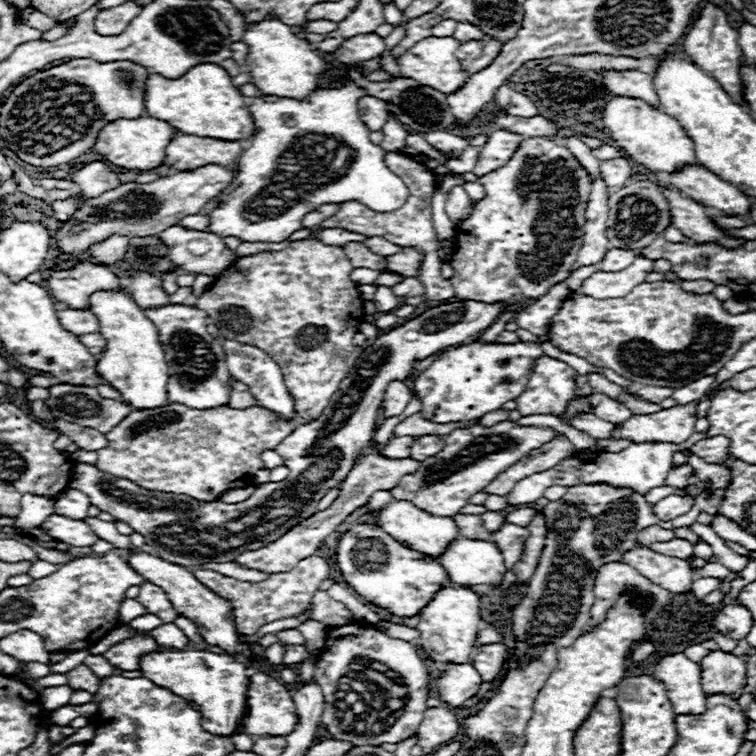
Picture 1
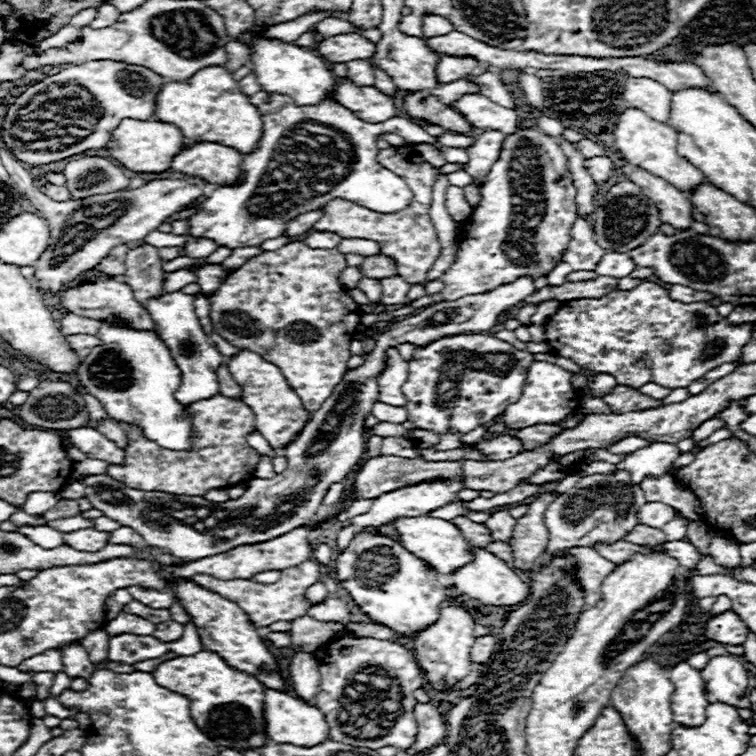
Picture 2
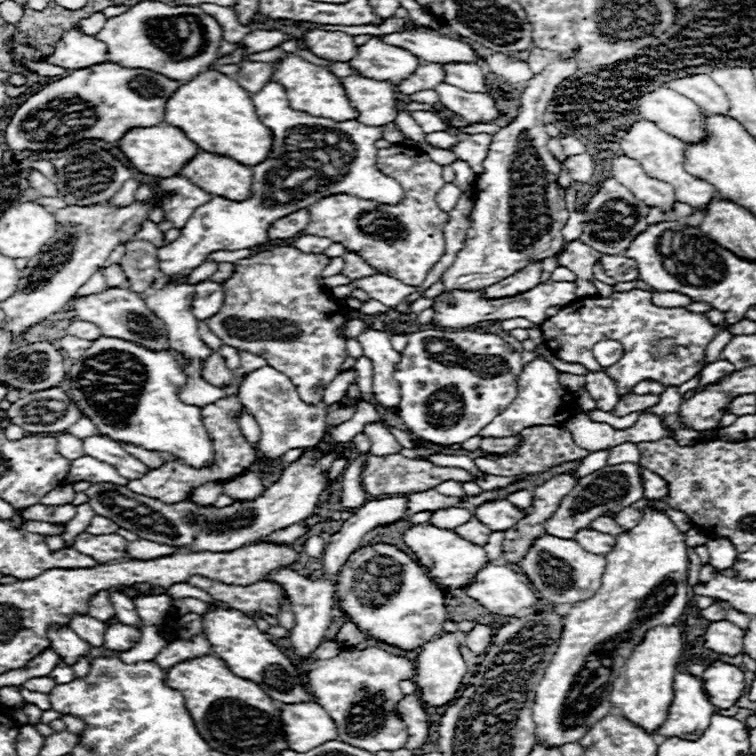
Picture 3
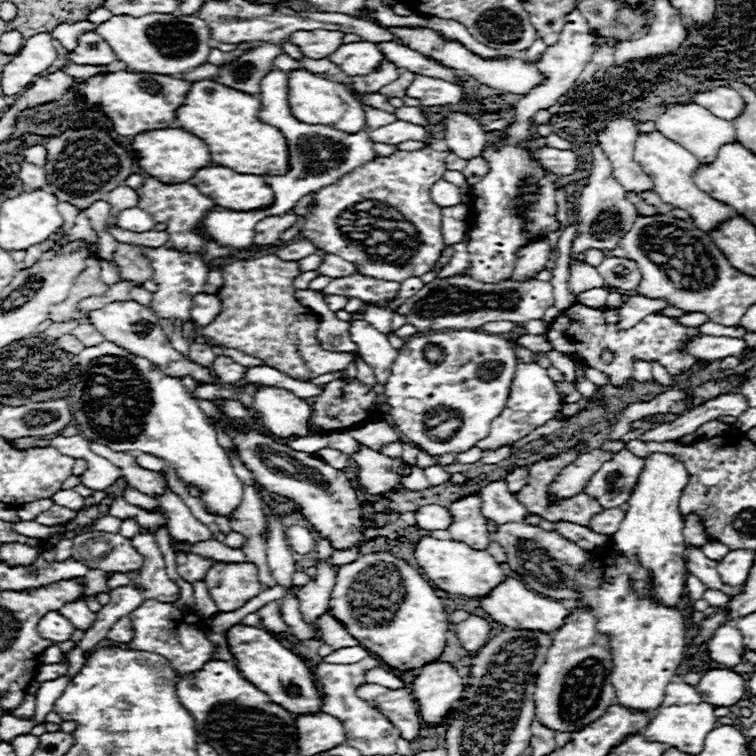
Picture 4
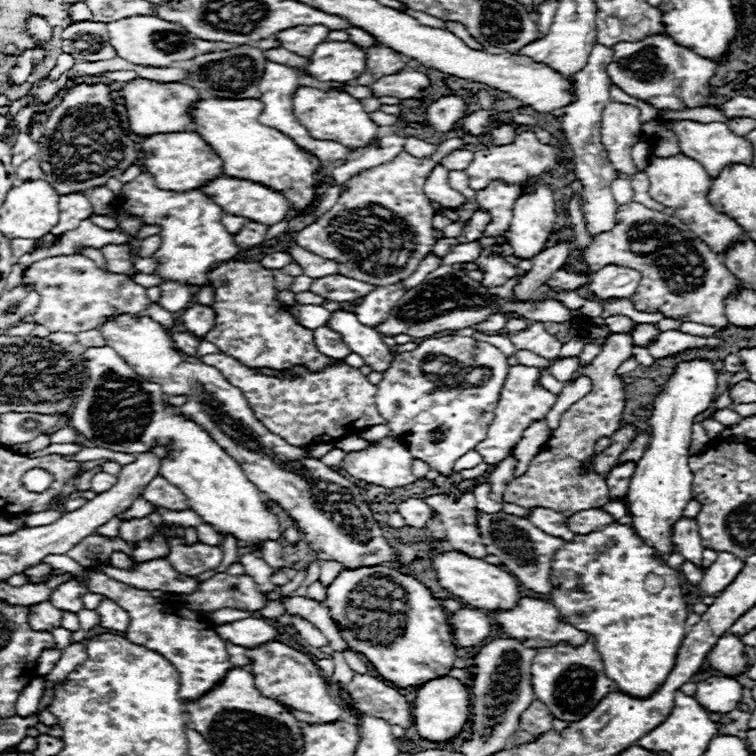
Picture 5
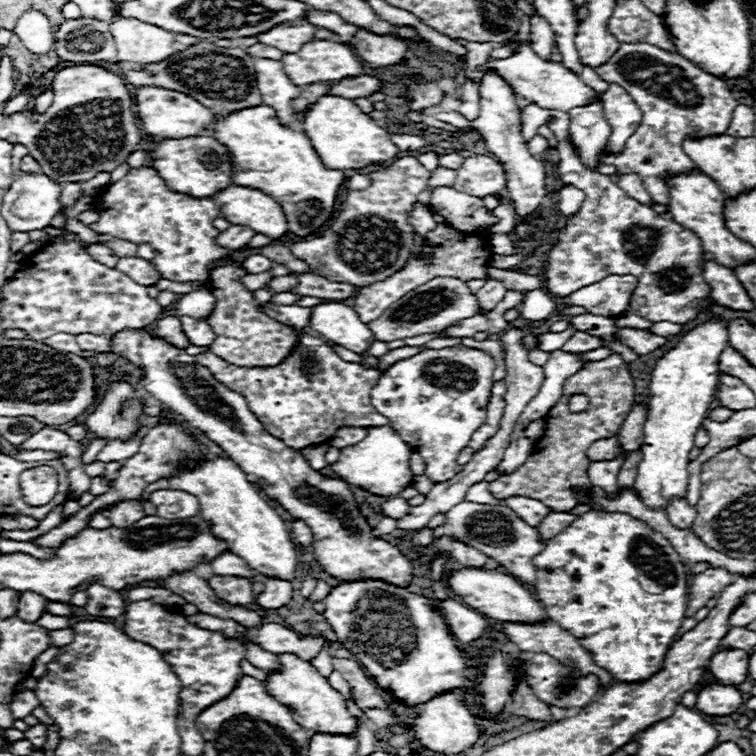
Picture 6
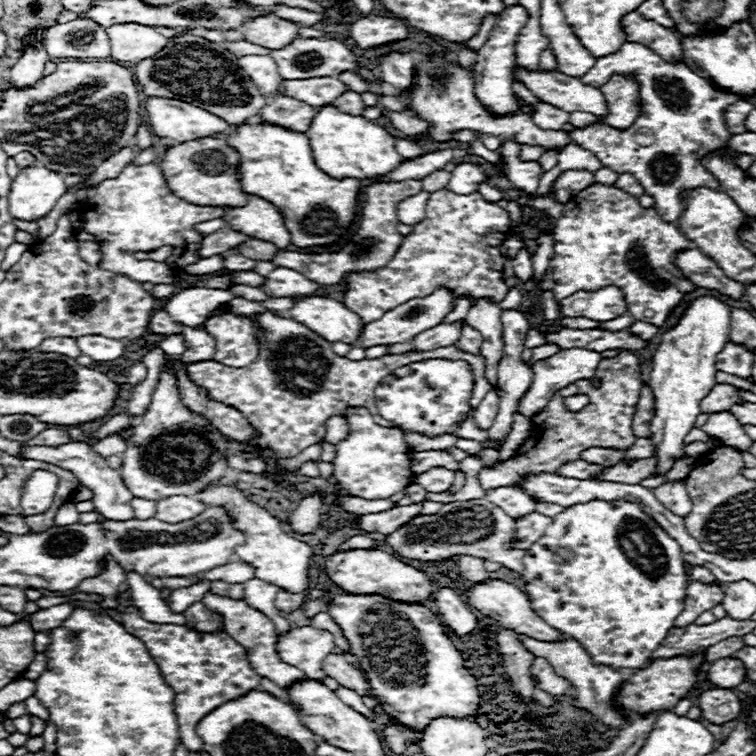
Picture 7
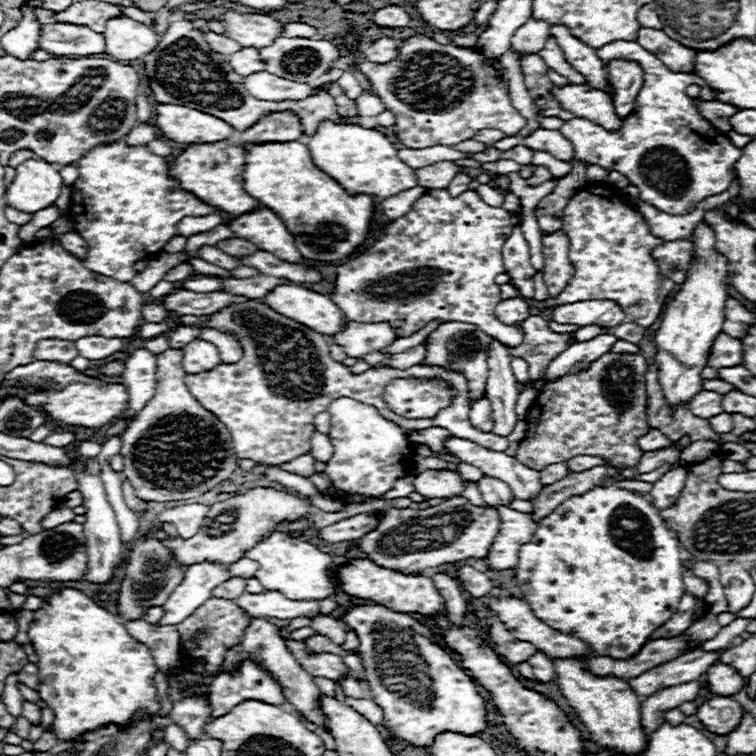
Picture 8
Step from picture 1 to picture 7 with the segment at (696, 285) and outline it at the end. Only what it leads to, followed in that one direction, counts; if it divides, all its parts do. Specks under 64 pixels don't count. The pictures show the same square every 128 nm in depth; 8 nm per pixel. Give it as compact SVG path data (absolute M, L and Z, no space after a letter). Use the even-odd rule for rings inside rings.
M620 352L614 358L600 360L596 376L602 380L602 386L598 388L594 388L588 380L584 380L584 382L574 382L572 386L560 390L560 394L556 394L556 398L552 398L552 402L548 402L548 406L540 414L536 414L536 418L532 418L532 426L538 432L532 432L526 438L526 442L516 450L514 458L494 470L480 472L482 488L484 490L498 486L514 488L522 480L522 476L546 474L546 472L554 474L562 464L578 460L580 454L592 446L610 446L616 450L626 450L628 446L632 446L632 442L636 442L636 436L632 432L632 416L642 388L636 354ZM572 394L588 394L590 404L580 412L568 412L562 404L562 398Z

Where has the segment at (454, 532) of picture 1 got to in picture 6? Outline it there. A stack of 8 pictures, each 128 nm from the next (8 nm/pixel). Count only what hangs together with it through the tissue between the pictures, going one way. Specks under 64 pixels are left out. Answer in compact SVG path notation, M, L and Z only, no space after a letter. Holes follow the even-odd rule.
M460 566L460 568L452 568L446 574L446 580L456 596L460 596L468 606L472 606L474 610L480 610L488 618L494 618L500 622L538 622L546 618L544 610L534 600L534 596L514 576L484 570L484 568Z

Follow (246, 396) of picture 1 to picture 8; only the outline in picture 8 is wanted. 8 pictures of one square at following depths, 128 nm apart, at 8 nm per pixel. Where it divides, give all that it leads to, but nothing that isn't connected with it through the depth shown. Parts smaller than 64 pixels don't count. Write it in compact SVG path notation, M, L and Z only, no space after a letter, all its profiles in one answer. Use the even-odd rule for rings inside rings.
M146 304L144 306L144 310L142 310L142 314L144 314L144 322L152 322L152 324L158 324L158 322L164 322L164 318L166 318L166 308L164 306L156 306L156 304Z

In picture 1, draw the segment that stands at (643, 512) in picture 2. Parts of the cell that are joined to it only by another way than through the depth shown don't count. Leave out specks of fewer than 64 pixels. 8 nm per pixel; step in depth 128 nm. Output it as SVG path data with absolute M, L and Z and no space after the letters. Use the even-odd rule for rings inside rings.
M672 494L672 496L668 496L668 498L660 500L660 502L656 502L656 504L652 506L652 512L656 512L658 518L666 522L666 520L674 520L674 518L678 518L678 516L690 512L692 504L694 504L694 496L690 496L690 494L686 494L686 496L676 496L676 494Z

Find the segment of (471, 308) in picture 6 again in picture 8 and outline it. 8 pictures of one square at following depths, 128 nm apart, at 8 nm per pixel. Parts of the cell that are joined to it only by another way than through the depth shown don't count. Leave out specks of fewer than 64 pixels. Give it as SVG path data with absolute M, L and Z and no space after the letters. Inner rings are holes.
M350 322L344 332L326 338L330 344L340 344L348 356L358 358L362 354L390 346L396 340L396 332L390 326L390 322L378 322L378 324Z

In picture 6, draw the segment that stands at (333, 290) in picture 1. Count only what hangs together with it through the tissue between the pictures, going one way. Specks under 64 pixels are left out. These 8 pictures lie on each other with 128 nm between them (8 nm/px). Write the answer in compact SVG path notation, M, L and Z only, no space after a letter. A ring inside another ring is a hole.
M240 264L216 266L210 272L212 280L210 290L216 296L216 308L208 316L208 324L216 334L210 352L236 366L246 366L246 368L278 366L292 354L292 350L300 342L300 334L294 328L280 324L274 318L270 318L266 312L262 312L260 304L252 296L252 290L242 286L244 276L248 276L248 272Z

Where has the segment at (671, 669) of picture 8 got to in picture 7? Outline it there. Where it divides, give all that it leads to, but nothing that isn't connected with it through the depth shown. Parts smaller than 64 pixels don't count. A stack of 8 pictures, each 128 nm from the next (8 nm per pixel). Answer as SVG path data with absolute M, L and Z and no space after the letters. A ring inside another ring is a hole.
M726 638L724 642L718 642L718 644L710 646L710 648L706 648L706 662L714 662L714 660L720 660L720 658L732 656L742 646L746 646L742 638Z

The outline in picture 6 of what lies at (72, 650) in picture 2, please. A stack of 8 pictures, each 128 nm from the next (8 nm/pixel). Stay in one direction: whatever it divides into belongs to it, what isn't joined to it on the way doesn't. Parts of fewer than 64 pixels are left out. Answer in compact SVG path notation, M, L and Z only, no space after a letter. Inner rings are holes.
M24 592L18 602L18 616L24 618L24 622L38 622L42 614L46 614L46 600L40 594Z

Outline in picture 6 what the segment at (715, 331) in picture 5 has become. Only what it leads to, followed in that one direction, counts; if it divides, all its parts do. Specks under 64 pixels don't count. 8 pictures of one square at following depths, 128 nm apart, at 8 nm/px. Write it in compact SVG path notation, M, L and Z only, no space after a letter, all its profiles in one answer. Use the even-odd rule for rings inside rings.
M660 322L660 324L654 324L652 332L654 334L660 334L660 336L670 336L670 334L680 334L684 326L680 324L668 324L668 322Z

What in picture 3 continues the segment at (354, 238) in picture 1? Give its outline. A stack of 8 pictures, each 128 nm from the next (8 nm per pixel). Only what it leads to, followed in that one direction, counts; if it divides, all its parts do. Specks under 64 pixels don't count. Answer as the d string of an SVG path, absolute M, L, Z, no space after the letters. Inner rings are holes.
M304 234L304 236L300 236L300 238L294 242L294 246L296 246L298 250L302 250L302 252L322 252L322 250L326 250L330 244L332 244L330 238L316 238L316 236L312 236L312 234Z

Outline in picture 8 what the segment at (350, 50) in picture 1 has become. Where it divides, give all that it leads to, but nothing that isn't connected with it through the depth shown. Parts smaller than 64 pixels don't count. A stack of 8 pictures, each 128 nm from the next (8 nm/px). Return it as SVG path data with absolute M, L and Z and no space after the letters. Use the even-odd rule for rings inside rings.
M226 12L222 22L226 28L226 36L236 40L244 48L270 46L284 32L284 24L268 14Z

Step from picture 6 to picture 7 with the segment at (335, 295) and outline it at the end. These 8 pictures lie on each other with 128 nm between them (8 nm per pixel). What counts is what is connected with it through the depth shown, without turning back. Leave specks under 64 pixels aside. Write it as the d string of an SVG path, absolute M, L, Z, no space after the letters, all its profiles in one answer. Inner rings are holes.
M276 268L266 276L266 284L262 286L264 292L276 298L288 298L288 296L308 296L314 294L316 290L322 290L326 286L320 286L296 270L290 268Z

